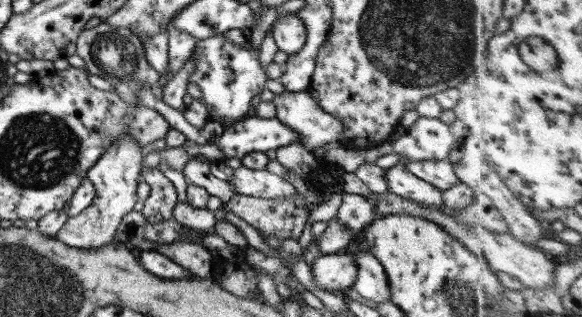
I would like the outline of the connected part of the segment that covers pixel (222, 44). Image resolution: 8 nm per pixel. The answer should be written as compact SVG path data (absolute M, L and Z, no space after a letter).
M216 35L197 41L196 69L190 75L192 84L202 91L203 100L209 110L209 120L239 120L247 117L252 98L266 88L266 73L260 63L260 51L252 49L250 42L236 45L224 37Z

